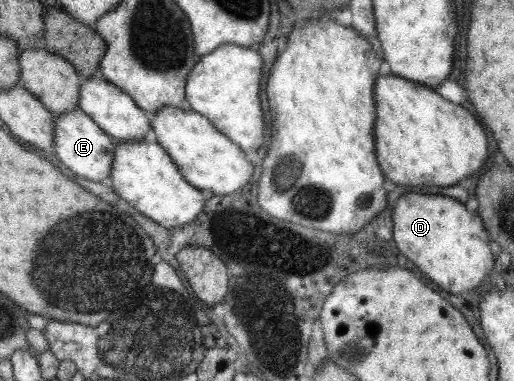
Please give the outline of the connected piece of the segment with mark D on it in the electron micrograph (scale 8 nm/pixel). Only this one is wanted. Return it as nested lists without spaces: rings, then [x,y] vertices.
[[[409,192],[392,208],[392,238],[402,258],[416,265],[428,280],[450,292],[462,294],[482,282],[492,268],[488,238],[476,211],[466,212],[454,198]]]

